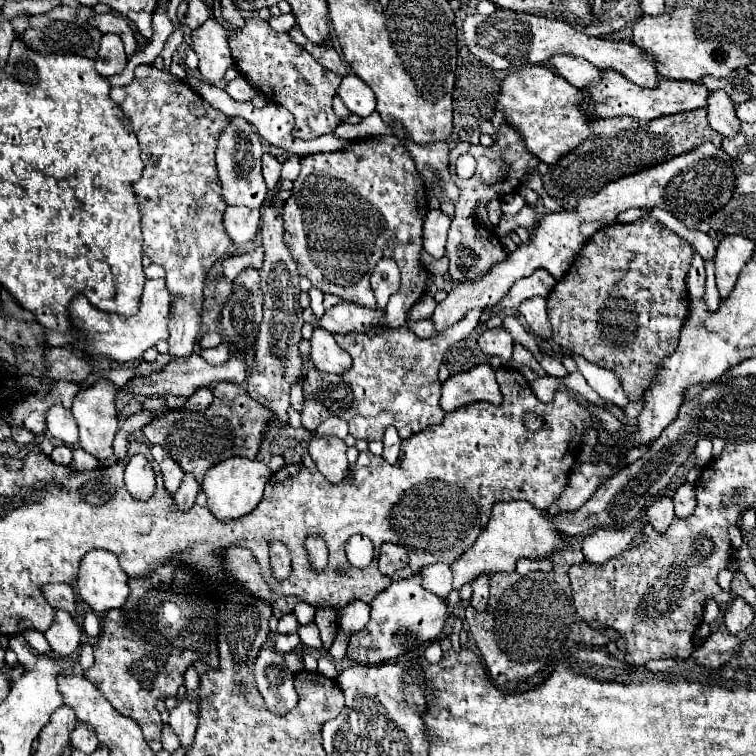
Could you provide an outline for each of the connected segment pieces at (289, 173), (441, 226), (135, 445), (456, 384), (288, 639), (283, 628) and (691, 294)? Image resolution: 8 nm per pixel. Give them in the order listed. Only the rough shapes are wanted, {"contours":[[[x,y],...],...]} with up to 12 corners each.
{"contours":[[[290,156],[282,168],[282,178],[296,178],[300,158]],[[440,210],[424,218],[424,250],[444,256],[450,218]],[[138,440],[128,444],[126,458],[130,460],[134,454],[144,454],[148,460],[150,446]],[[490,364],[442,384],[440,406],[452,412],[502,394]],[[276,634],[278,652],[292,652],[300,644],[296,634]],[[294,614],[278,620],[278,632],[296,632],[298,620]],[[694,254],[688,270],[686,288],[689,299],[705,293],[704,260]]]}

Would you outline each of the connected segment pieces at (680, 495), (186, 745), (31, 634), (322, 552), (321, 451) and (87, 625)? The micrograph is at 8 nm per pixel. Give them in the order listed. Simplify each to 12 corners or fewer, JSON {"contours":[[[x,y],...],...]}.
{"contours":[[[692,484],[678,486],[674,500],[676,518],[688,518],[696,508]],[[182,700],[168,724],[184,750],[192,748],[198,700]],[[24,632],[26,642],[36,654],[50,654],[42,632]],[[310,536],[306,550],[314,566],[326,564],[328,550],[320,538]],[[314,438],[310,456],[330,484],[348,474],[346,444]],[[94,612],[85,615],[83,629],[98,637],[101,623]]]}

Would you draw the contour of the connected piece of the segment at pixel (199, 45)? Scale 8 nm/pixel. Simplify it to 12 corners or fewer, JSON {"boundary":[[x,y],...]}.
{"boundary":[[208,18],[192,32],[200,74],[220,84],[232,66],[226,30]]}

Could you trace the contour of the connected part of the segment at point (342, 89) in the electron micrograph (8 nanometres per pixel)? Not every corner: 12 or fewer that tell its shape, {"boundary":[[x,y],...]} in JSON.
{"boundary":[[354,74],[342,78],[338,96],[352,114],[370,116],[374,92]]}

